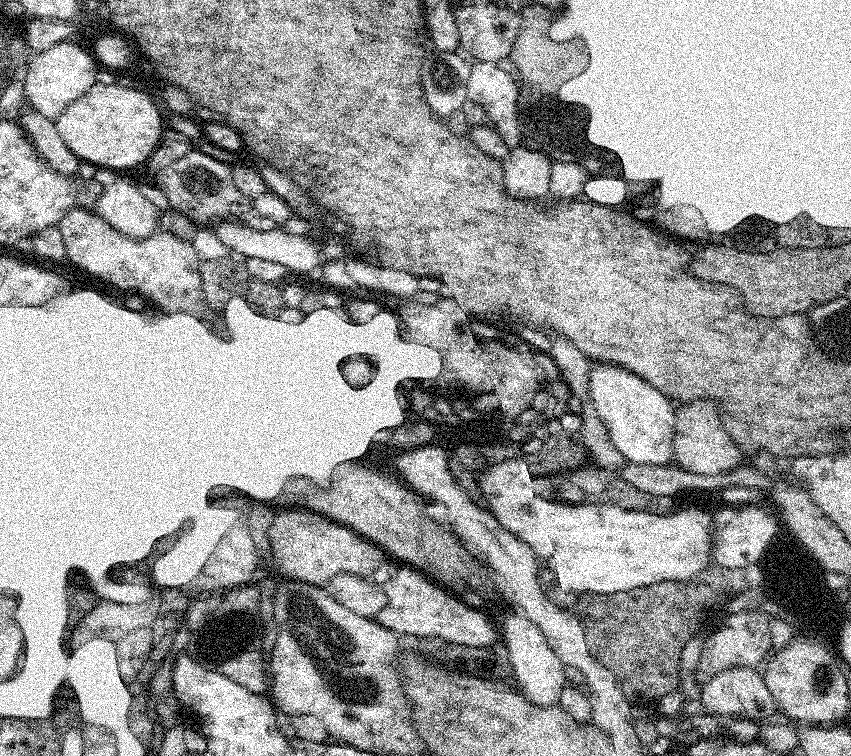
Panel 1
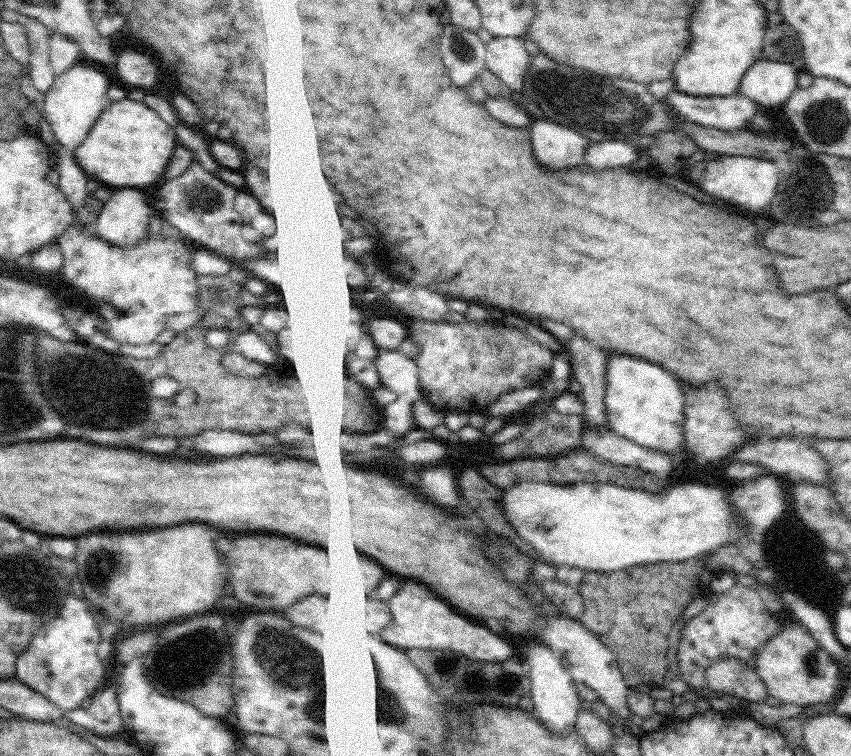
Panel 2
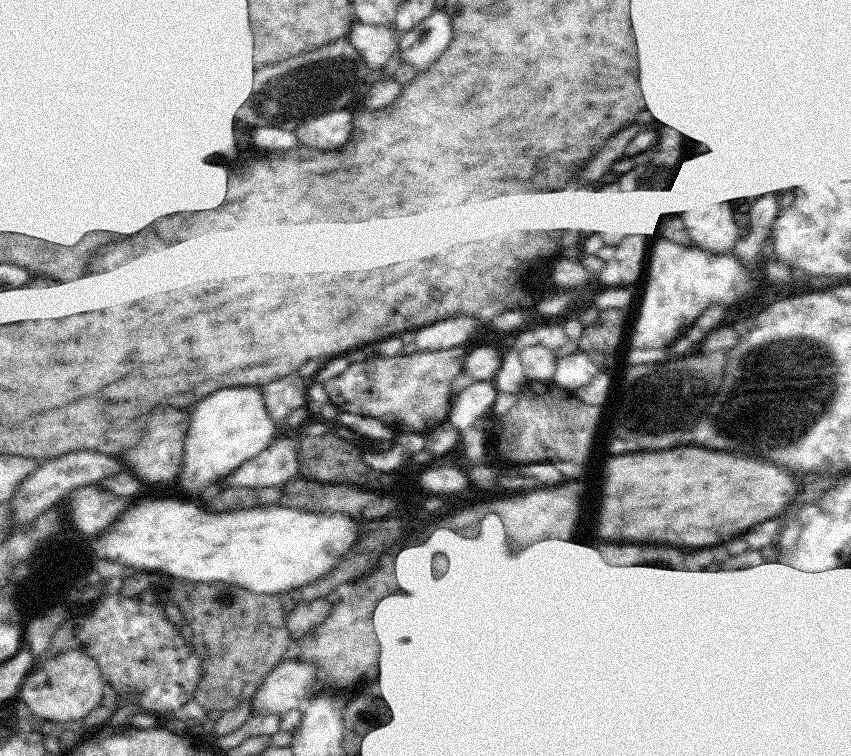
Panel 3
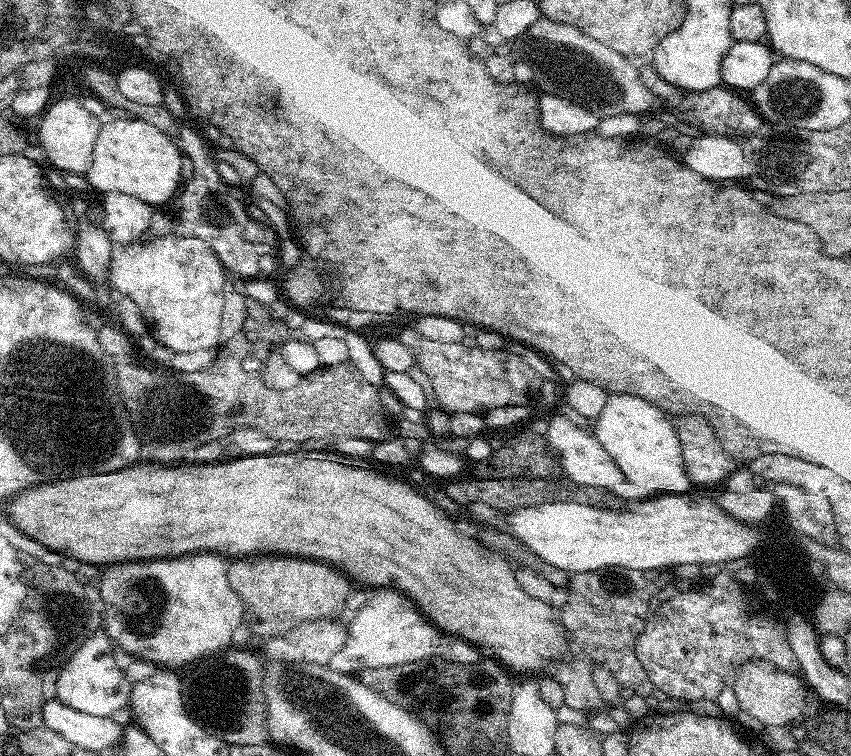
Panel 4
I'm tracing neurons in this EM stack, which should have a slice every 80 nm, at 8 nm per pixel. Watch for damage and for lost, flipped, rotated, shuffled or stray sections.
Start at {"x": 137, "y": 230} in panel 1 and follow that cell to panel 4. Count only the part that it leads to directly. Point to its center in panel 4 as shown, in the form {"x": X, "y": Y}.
{"x": 125, "y": 218}

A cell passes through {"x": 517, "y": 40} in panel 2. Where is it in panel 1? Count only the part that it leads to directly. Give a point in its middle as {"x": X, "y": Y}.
{"x": 488, "y": 86}

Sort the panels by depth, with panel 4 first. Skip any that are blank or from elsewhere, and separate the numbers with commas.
4, 3, 2, 1

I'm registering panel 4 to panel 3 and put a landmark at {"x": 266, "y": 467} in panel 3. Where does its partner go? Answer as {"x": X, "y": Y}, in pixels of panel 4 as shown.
{"x": 599, "y": 468}

